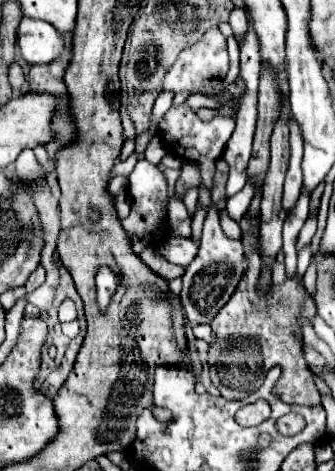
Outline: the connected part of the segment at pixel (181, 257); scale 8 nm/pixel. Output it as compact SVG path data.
M170 236L166 242L158 246L158 254L162 254L168 262L178 264L178 266L188 266L196 254L198 254L198 244L192 242L190 238L180 238L180 236Z

